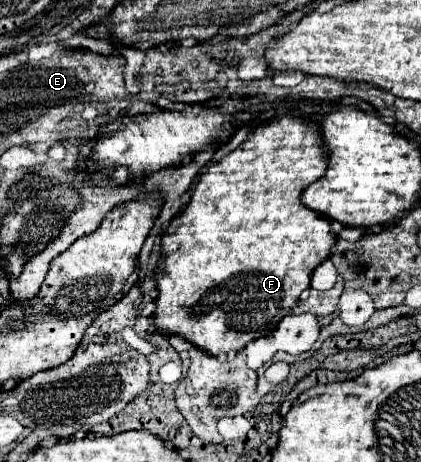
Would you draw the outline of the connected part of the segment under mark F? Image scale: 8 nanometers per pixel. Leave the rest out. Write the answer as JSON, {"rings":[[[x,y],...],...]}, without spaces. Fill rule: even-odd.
{"rings":[[[282,115],[270,123],[256,125],[244,143],[240,143],[222,161],[218,161],[204,175],[200,175],[198,183],[190,191],[192,193],[190,203],[170,221],[168,229],[162,233],[162,265],[160,265],[160,271],[156,275],[156,281],[158,281],[158,297],[156,297],[156,313],[154,313],[156,329],[164,335],[178,335],[178,337],[190,341],[194,347],[198,347],[210,355],[238,353],[250,341],[256,341],[260,337],[268,337],[276,329],[278,321],[282,321],[282,317],[292,311],[300,293],[310,287],[312,271],[332,253],[332,245],[336,239],[334,239],[334,233],[330,231],[330,221],[326,217],[322,217],[320,213],[314,213],[312,209],[308,209],[300,203],[300,193],[310,183],[314,183],[316,179],[320,179],[324,175],[326,165],[328,165],[326,147],[320,139],[318,127],[310,121],[300,119],[298,115],[296,117],[294,115],[292,117]]]}

